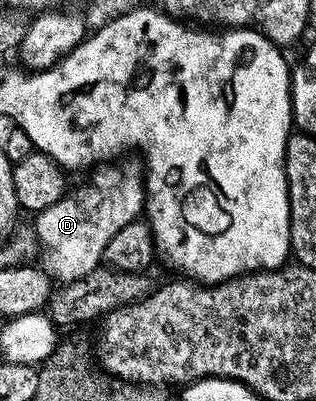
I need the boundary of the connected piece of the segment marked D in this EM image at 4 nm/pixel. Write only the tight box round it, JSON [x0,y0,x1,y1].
[33,161,146,282]

